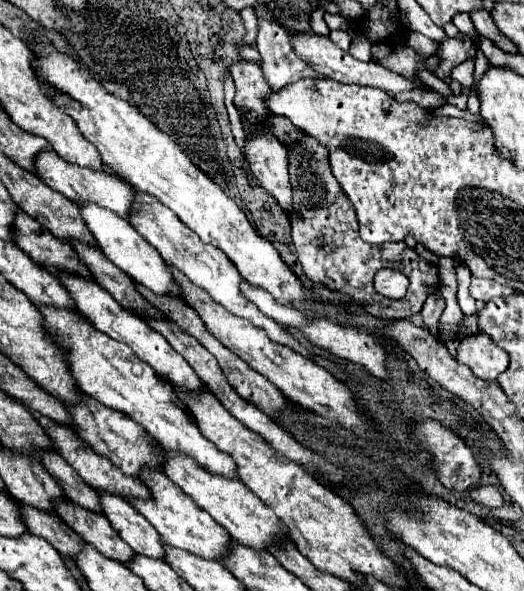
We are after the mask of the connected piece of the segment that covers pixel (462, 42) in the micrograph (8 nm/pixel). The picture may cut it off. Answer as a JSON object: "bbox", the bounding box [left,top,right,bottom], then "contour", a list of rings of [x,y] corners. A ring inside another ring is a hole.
{"bbox":[434,33,476,85],"contour":[[[460,33],[458,37],[454,39],[446,39],[438,45],[438,51],[436,51],[436,57],[440,59],[440,65],[434,69],[434,75],[444,81],[446,85],[452,83],[452,69],[456,65],[460,65],[462,61],[470,59],[470,57],[476,57],[476,49],[472,45],[472,39],[464,33]]]}

